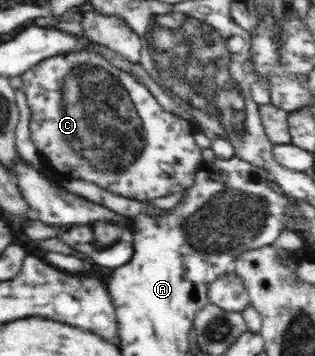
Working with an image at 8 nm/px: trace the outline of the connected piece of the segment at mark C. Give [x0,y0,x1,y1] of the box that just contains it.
[21,50,204,202]

